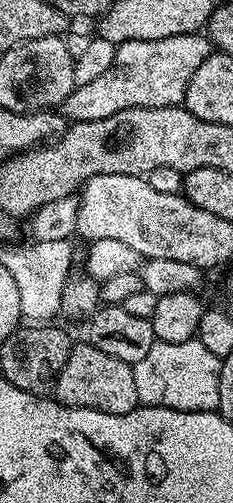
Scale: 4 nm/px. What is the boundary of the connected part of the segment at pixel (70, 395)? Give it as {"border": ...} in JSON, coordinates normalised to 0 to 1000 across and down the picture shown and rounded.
{"border":[[[330,680],[300,710],[283,710],[283,726],[266,726],[266,742],[249,742],[232,791],[245,801],[275,801],[292,809],[365,809],[494,825],[558,821],[605,807],[567,732],[571,724],[506,718],[506,710],[472,710],[472,702],[403,694],[403,686]]]}

